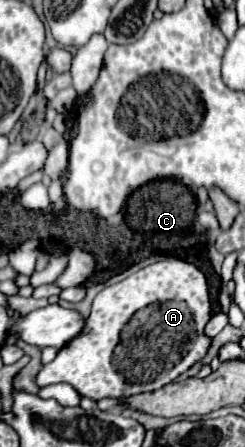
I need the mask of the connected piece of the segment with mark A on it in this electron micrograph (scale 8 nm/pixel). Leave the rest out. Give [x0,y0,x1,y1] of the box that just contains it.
[36,255,210,401]

